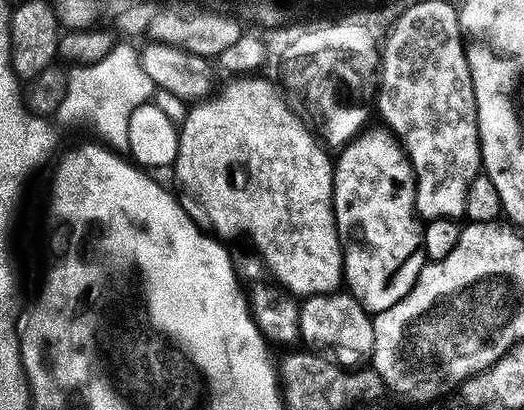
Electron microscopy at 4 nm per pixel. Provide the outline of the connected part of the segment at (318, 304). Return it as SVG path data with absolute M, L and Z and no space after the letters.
M349 293L308 295L299 303L300 340L308 348L326 353L340 367L359 369L370 360L373 353L371 321L372 316Z

